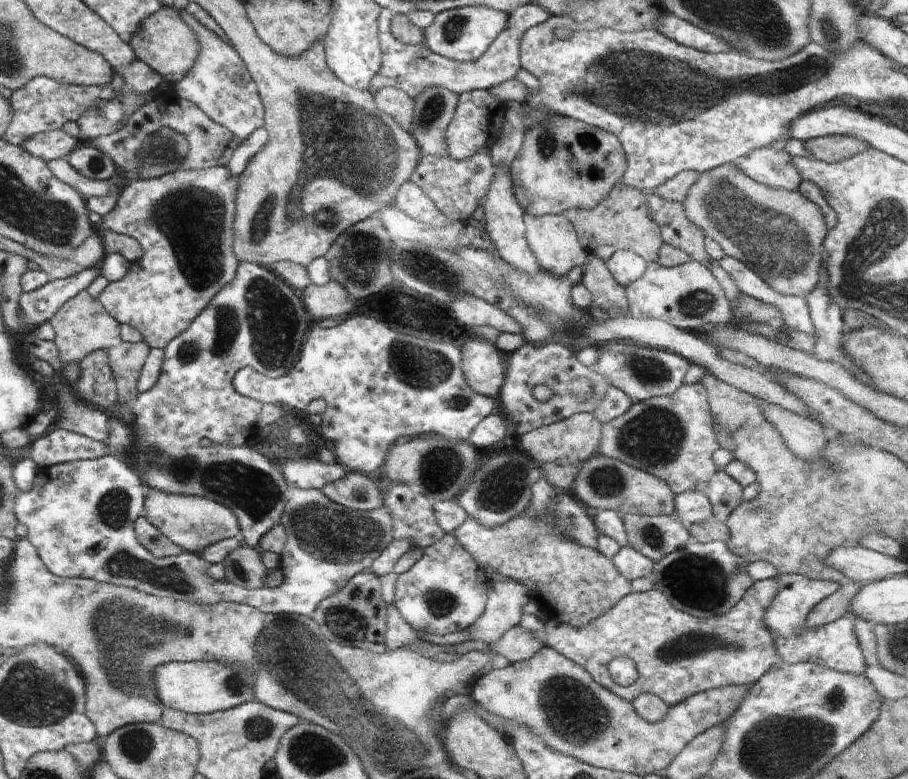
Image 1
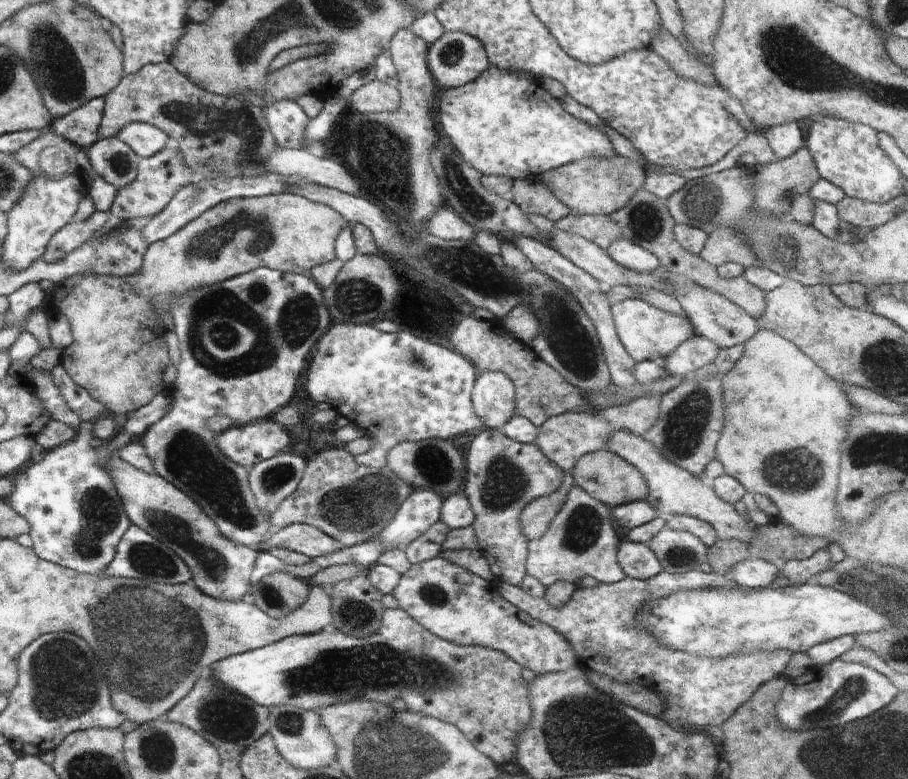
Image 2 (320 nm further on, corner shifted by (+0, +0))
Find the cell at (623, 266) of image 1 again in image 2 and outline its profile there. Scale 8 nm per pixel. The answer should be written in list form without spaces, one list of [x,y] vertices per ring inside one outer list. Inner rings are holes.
[[[616,238],[606,250],[608,257],[616,264],[636,272],[636,274],[648,274],[659,266],[658,258],[654,254],[644,250],[638,244],[632,244],[628,238]]]

